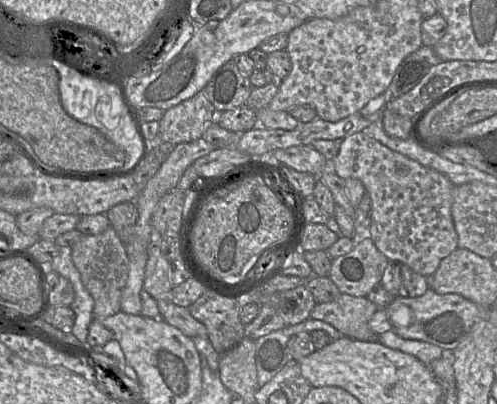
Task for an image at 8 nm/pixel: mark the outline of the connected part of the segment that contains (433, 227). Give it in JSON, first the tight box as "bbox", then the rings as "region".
{"bbox":[331,131,458,277],"region":[[[362,131],[343,139],[338,154],[331,161],[331,169],[342,179],[356,178],[363,183],[372,201],[367,235],[390,261],[403,262],[427,277],[435,273],[443,258],[458,248],[458,234],[451,214],[455,185],[444,174],[391,150]]]}

